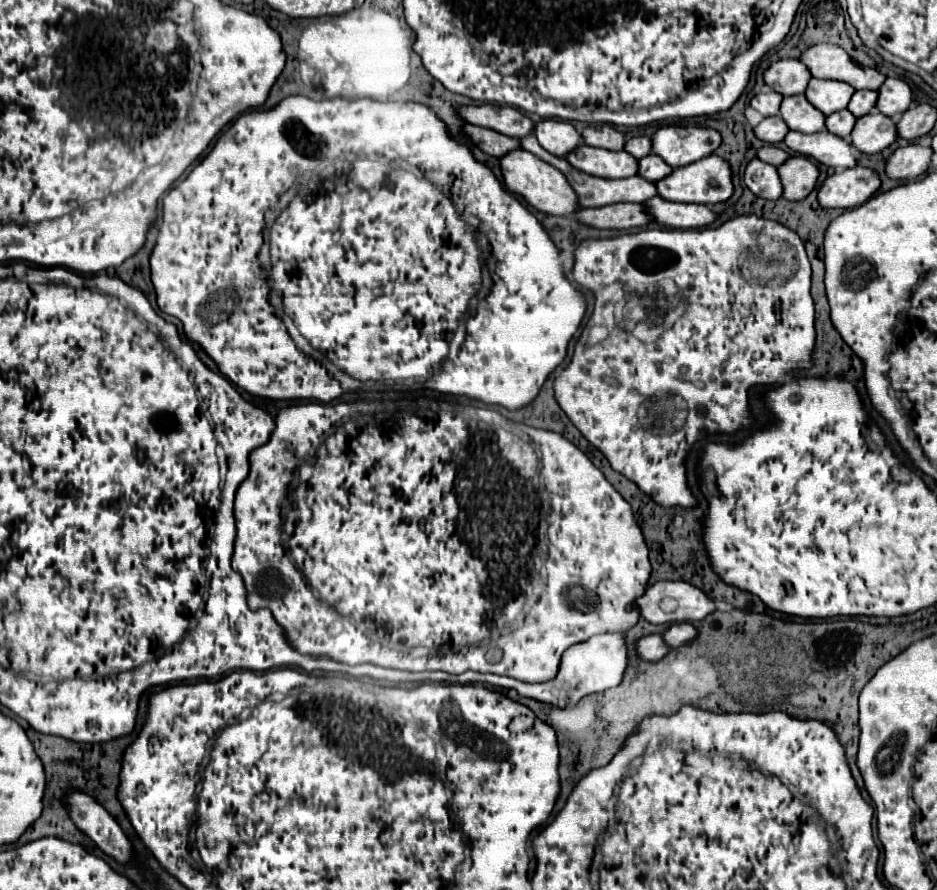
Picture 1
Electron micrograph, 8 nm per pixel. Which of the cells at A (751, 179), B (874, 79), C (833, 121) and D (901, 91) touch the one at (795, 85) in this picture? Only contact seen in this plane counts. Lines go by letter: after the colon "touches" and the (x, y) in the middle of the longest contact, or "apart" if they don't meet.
A: apart
B: touches (806, 66)
C: apart
D: apart

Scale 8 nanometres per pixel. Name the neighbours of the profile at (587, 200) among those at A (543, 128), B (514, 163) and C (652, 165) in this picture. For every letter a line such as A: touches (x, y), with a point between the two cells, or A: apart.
A: touches (546, 149)
B: touches (559, 171)
C: touches (646, 179)

